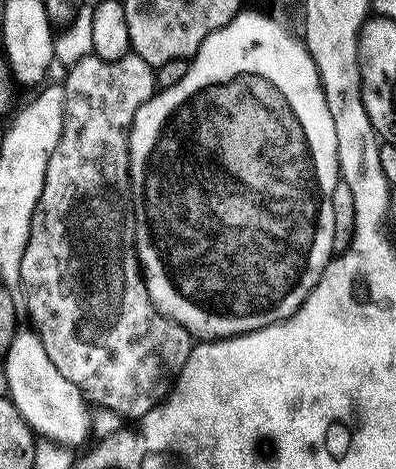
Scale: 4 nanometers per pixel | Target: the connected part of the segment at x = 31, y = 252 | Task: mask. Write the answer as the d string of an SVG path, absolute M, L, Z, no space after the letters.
M130 52L118 62L104 62L102 58L96 56L81 58L73 66L68 67L66 74L69 75L66 76L65 82L63 81L65 91L63 128L59 136L59 144L55 144L49 157L47 172L43 180L43 192L39 196L33 219L29 225L29 239L21 261L19 290L25 293L23 306L24 309L25 306L29 309L29 318L33 321L31 326L43 344L43 352L47 352L51 364L55 364L55 368L59 368L59 372L63 372L63 376L67 376L67 380L71 380L71 384L75 384L75 388L81 390L81 395L85 398L86 403L111 408L125 420L129 420L129 418L140 420L144 414L151 412L151 408L158 406L169 395L170 390L173 389L173 383L176 382L178 374L187 364L189 353L192 352L195 345L189 331L180 326L178 322L172 322L171 319L166 318L153 307L154 295L145 287L145 282L141 279L141 270L137 267L137 254L133 251L132 244L129 243L129 214L125 211L129 206L129 198L125 193L129 190L131 147L127 131L133 125L133 117L137 114L138 108L155 93L155 70L154 67L147 65L138 54Z

